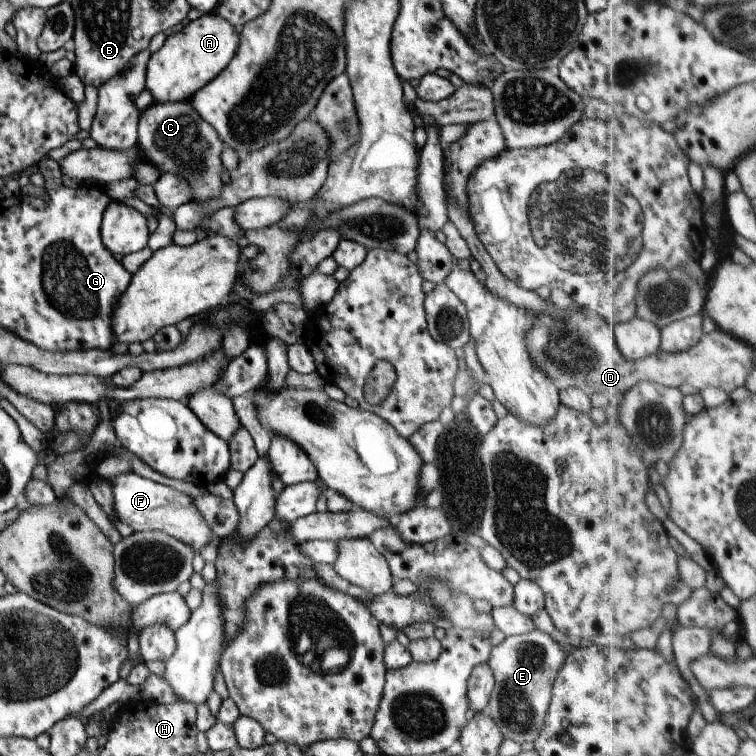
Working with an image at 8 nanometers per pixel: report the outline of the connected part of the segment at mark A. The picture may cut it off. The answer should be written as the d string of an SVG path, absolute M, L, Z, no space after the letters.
M208 13L190 21L183 29L166 37L163 46L149 58L145 86L156 103L184 102L205 84L212 82L236 56L240 44L239 31L218 13Z

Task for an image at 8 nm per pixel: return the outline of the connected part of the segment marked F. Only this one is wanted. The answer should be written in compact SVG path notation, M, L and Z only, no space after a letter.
M134 473L118 474L109 481L114 492L113 514L132 530L165 532L188 544L188 548L194 550L194 556L199 556L209 542L219 538L208 528L206 520L194 504L194 499L189 495Z

